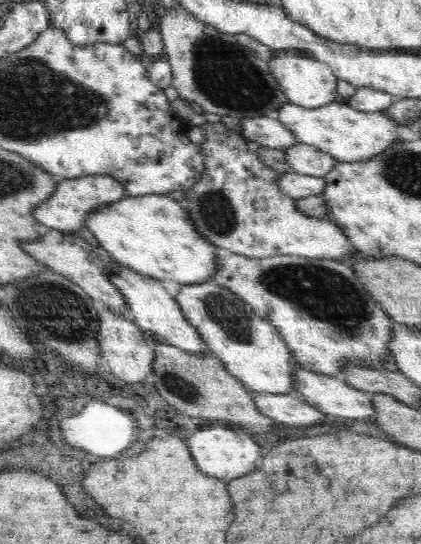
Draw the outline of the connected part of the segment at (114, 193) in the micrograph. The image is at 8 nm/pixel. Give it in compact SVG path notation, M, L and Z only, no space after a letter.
M87 175L61 181L54 194L32 210L32 215L39 224L42 224L43 229L56 229L72 234L84 226L88 212L95 211L96 208L103 205L113 204L126 197L128 196L124 193L123 185L119 184L115 178L107 175Z

